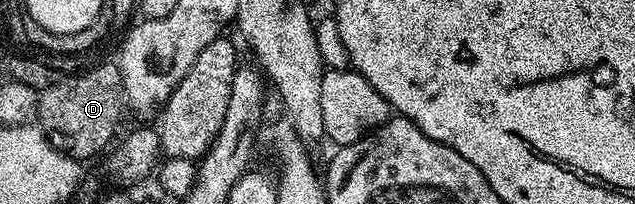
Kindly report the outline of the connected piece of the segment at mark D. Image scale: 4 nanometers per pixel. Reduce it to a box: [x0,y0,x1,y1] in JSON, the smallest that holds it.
[36,65,122,160]

